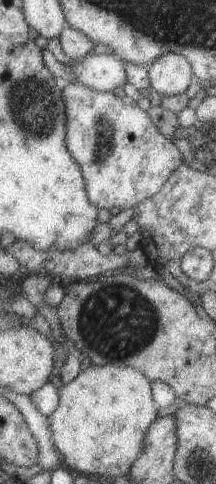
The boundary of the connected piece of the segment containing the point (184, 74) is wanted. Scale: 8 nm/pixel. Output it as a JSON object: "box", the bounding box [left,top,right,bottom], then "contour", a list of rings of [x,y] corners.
{"box":[147,54,195,97],"contour":[[[163,54],[147,69],[151,89],[163,97],[185,93],[195,79],[192,64],[180,54]]]}

